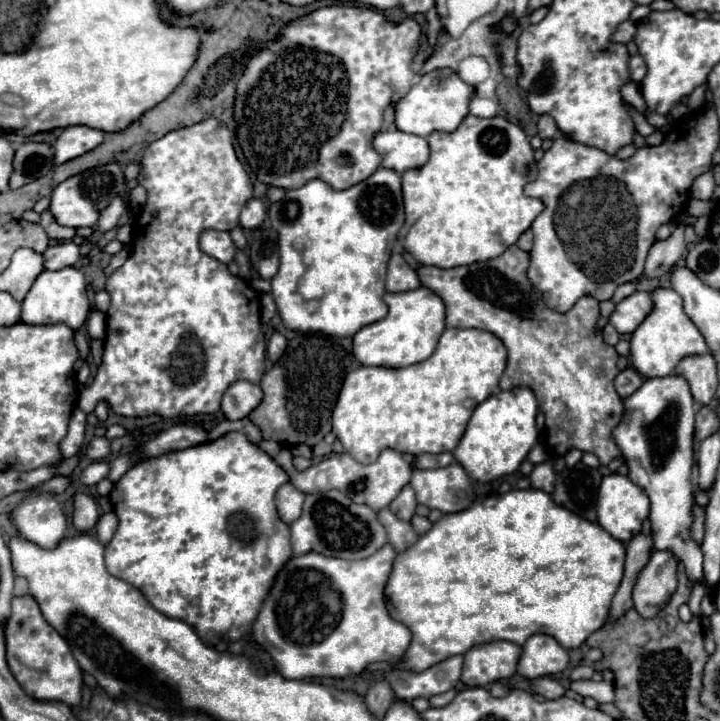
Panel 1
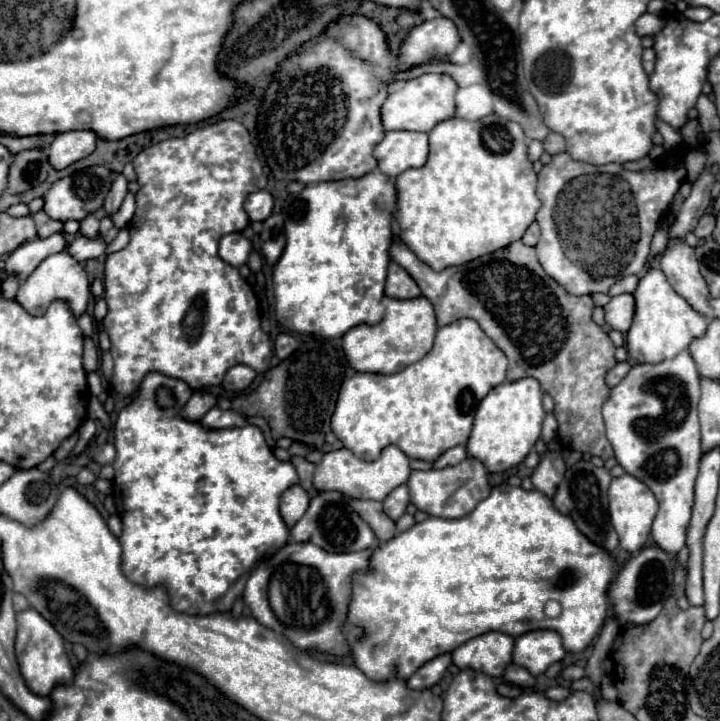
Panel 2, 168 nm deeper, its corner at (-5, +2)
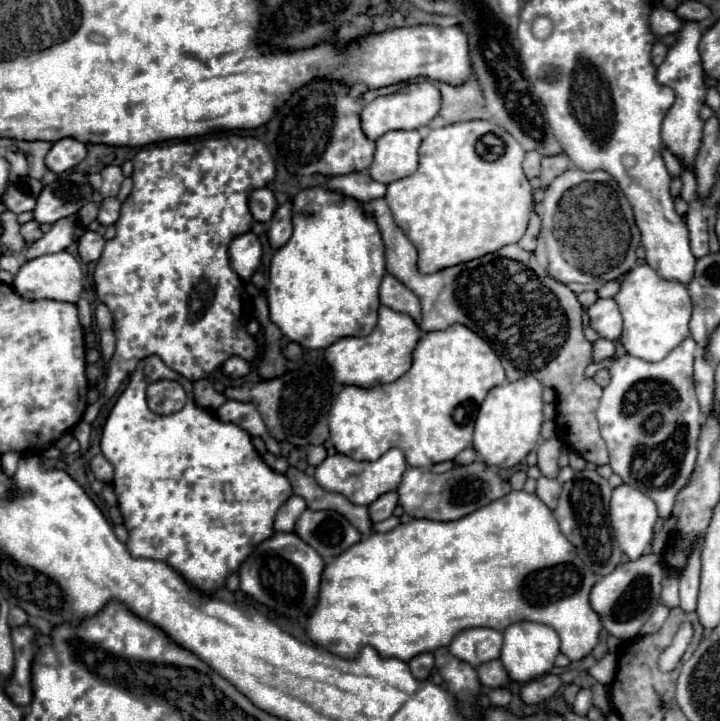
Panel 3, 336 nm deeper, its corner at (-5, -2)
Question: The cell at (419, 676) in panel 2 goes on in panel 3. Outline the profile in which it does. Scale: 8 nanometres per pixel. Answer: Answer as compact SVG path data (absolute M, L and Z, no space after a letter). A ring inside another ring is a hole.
M420 653L420 655L412 657L408 661L408 665L416 679L426 679L430 675L430 669L434 667L434 657L432 657L432 653Z

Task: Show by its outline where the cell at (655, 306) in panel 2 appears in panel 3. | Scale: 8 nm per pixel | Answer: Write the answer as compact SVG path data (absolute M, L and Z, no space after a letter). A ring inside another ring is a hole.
M648 263L634 265L622 279L620 289L614 295L614 301L620 307L620 313L624 317L624 331L620 335L620 341L626 349L626 353L644 359L644 361L662 361L682 337L690 337L690 313L692 313L692 301L688 295L688 289L680 281L670 281L660 277Z

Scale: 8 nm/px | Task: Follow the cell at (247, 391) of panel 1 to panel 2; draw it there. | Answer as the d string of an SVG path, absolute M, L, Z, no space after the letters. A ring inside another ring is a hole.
M236 365L236 367L228 369L222 387L224 387L226 391L230 391L230 393L240 393L240 391L244 391L246 387L252 385L254 377L256 377L256 371L254 371L254 369L246 367L246 365Z

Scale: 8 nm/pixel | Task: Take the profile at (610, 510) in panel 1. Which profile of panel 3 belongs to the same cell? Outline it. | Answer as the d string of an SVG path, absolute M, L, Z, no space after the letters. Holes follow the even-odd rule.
M620 485L612 493L610 519L614 537L618 537L618 545L628 559L636 561L642 557L650 547L652 529L658 519L654 501L630 485Z

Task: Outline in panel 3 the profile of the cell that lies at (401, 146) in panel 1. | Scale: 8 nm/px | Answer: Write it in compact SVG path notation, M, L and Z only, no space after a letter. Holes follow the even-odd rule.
M390 131L386 135L382 135L380 139L376 139L376 153L374 153L374 161L368 169L370 177L374 181L380 183L392 183L398 181L402 177L408 177L414 173L414 169L418 167L418 145L422 143L422 137L418 131Z

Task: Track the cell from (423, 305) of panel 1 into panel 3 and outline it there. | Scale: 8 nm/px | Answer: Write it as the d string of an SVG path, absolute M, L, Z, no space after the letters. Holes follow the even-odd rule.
M380 305L378 323L374 331L366 337L338 339L324 351L324 361L328 363L336 383L370 389L376 385L392 383L410 369L410 353L414 351L418 339L420 339L420 331L410 315Z

